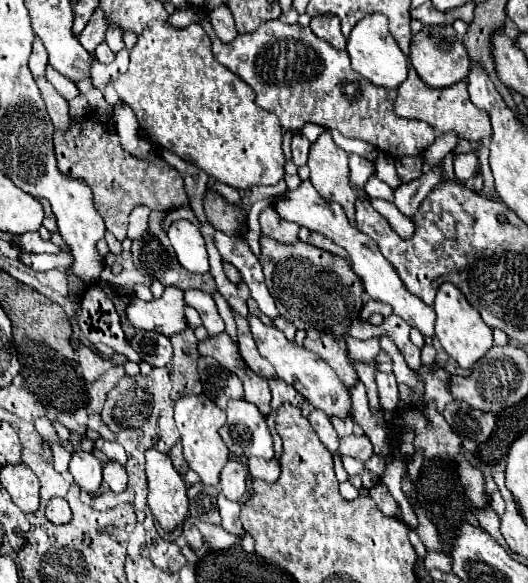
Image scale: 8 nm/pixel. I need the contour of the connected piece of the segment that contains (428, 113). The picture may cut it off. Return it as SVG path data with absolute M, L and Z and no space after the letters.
M412 66L408 70L408 78L398 88L398 98L396 98L394 110L402 118L414 118L414 120L422 120L422 122L430 124L438 134L456 132L460 140L468 140L474 146L478 146L484 138L488 138L492 134L490 118L486 116L484 110L478 110L470 102L470 96L468 96L468 90L466 90L464 82L458 82L458 84L450 86L450 88L434 90L434 88L428 88L420 80L420 76L414 72Z

